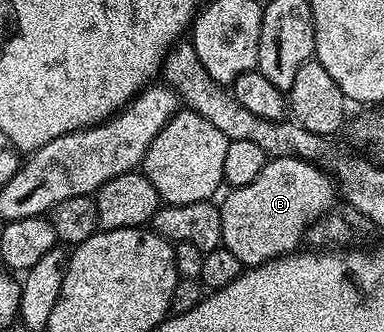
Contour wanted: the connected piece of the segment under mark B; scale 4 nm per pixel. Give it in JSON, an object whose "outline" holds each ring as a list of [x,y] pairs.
{"outline":[[[273,157],[258,171],[254,183],[235,186],[232,194],[219,202],[223,248],[234,251],[246,267],[297,252],[308,228],[338,201],[337,182],[318,166],[301,157]]]}

